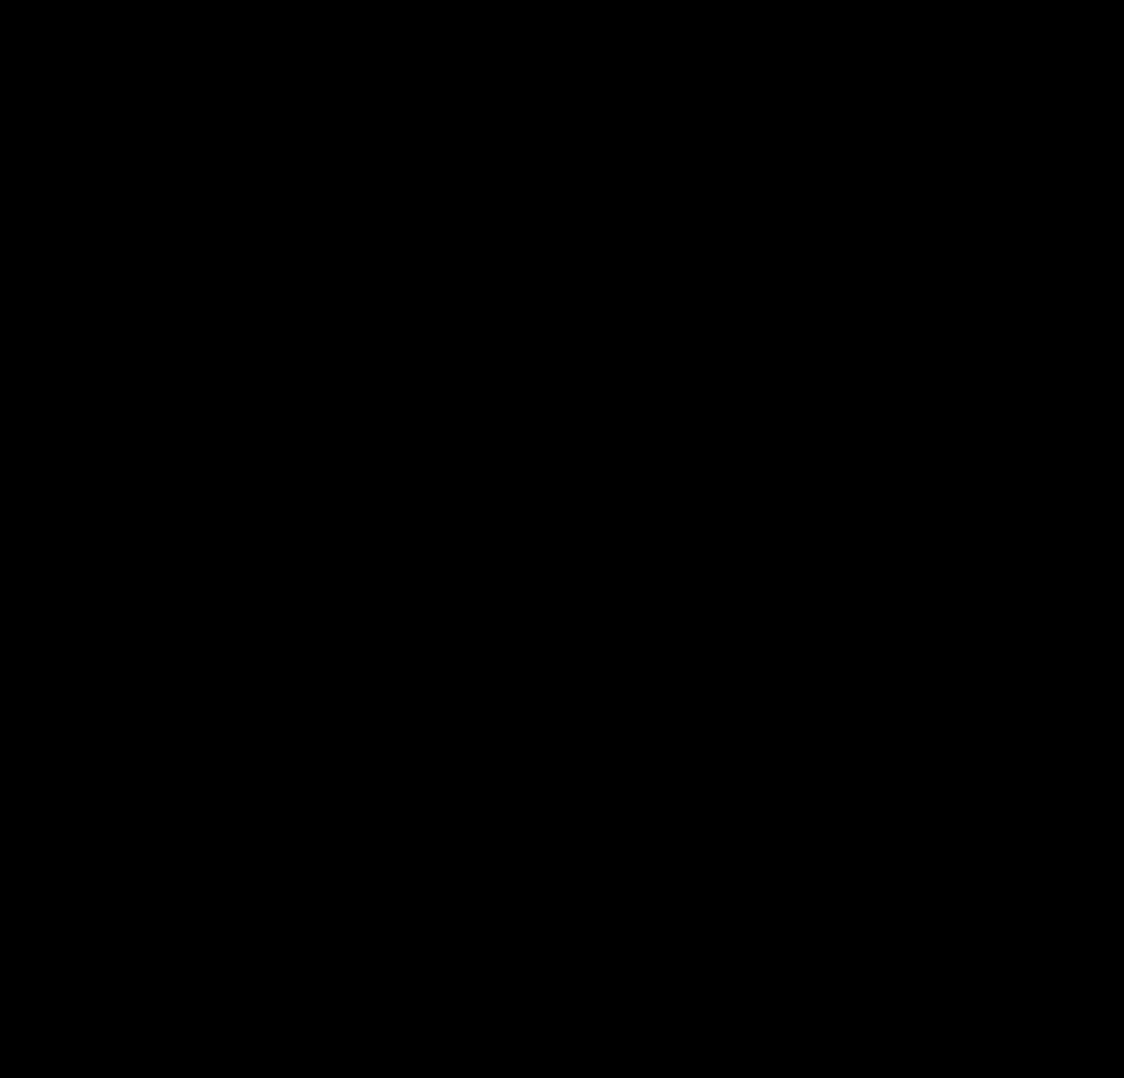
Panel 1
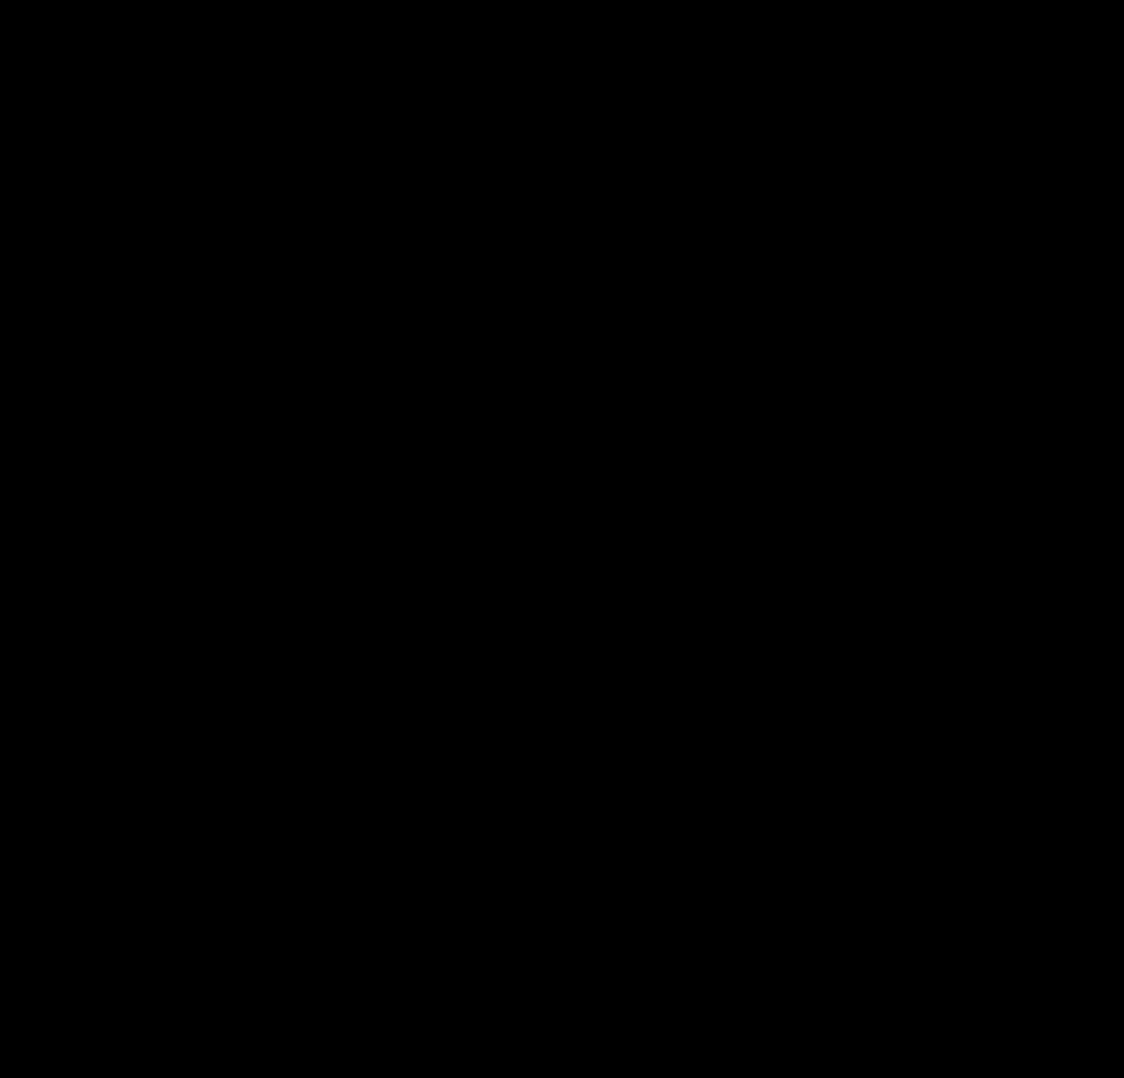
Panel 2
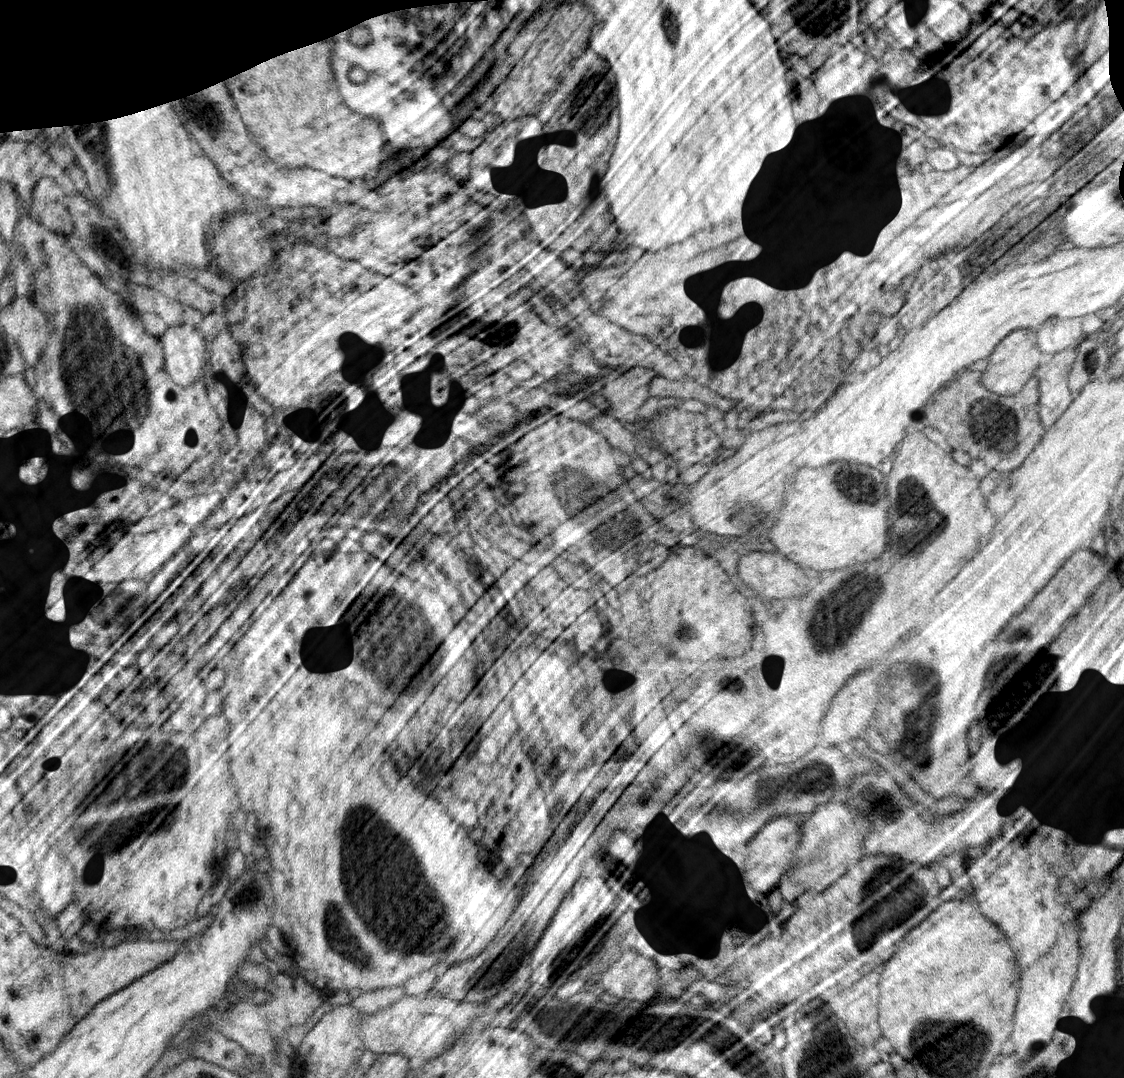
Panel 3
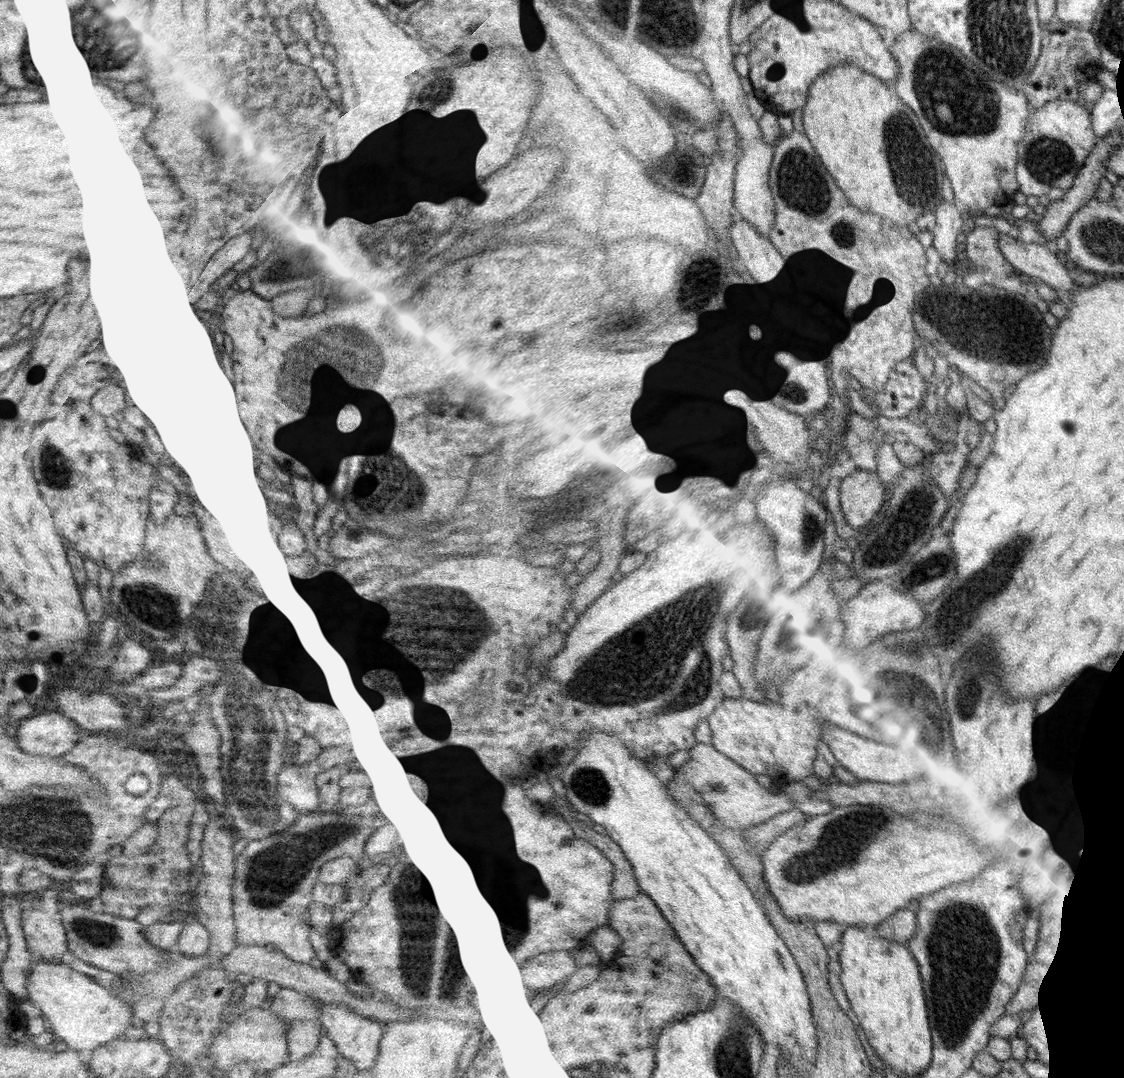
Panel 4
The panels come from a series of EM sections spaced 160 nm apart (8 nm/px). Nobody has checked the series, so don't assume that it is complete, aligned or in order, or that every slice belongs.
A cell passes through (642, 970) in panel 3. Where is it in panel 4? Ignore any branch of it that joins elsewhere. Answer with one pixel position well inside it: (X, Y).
(862, 493)

